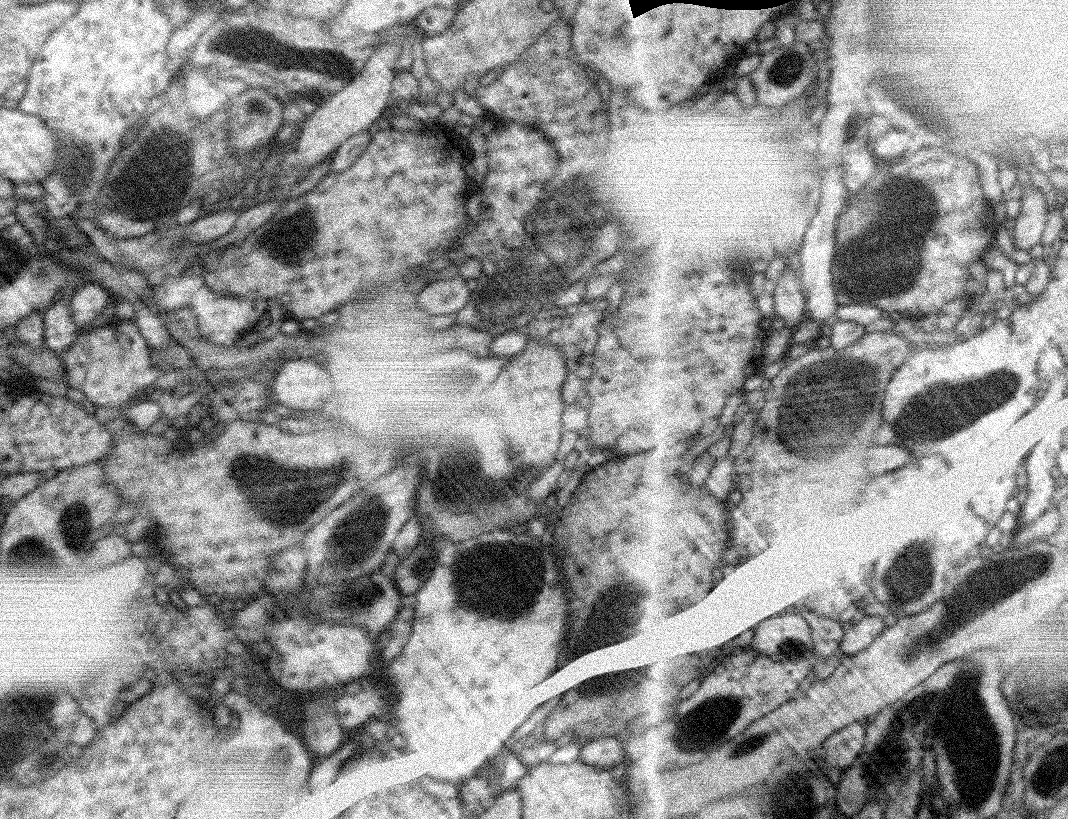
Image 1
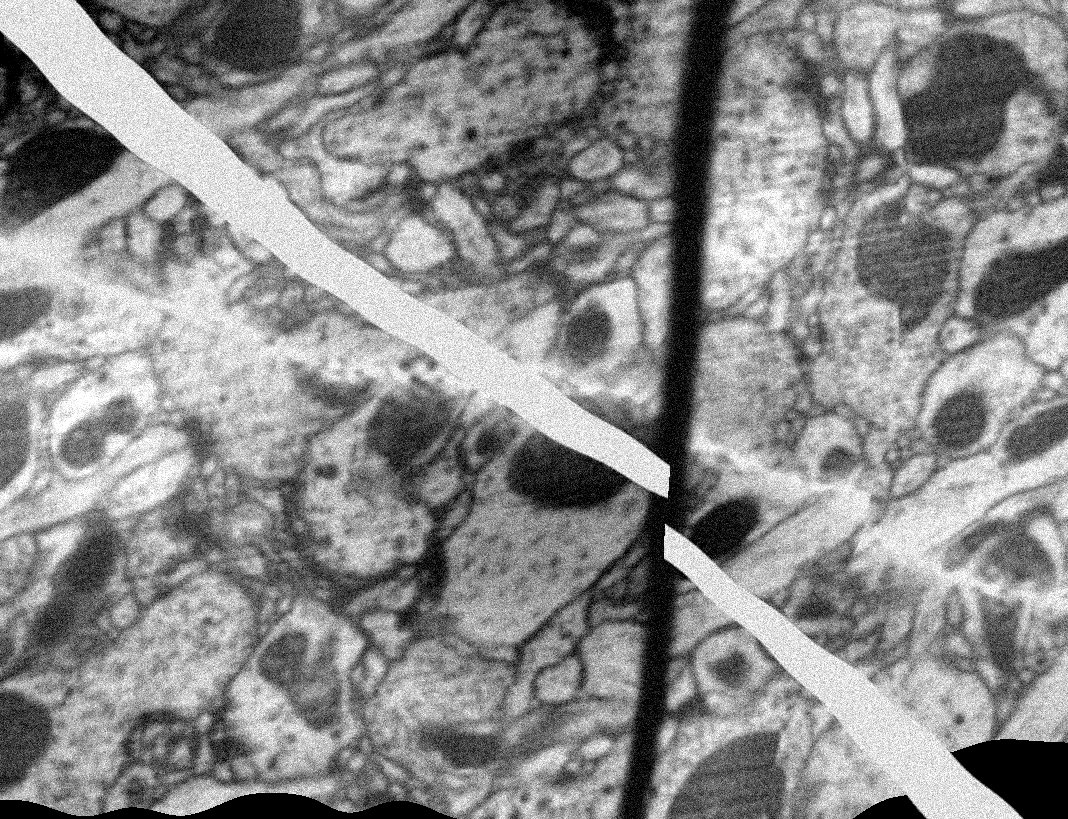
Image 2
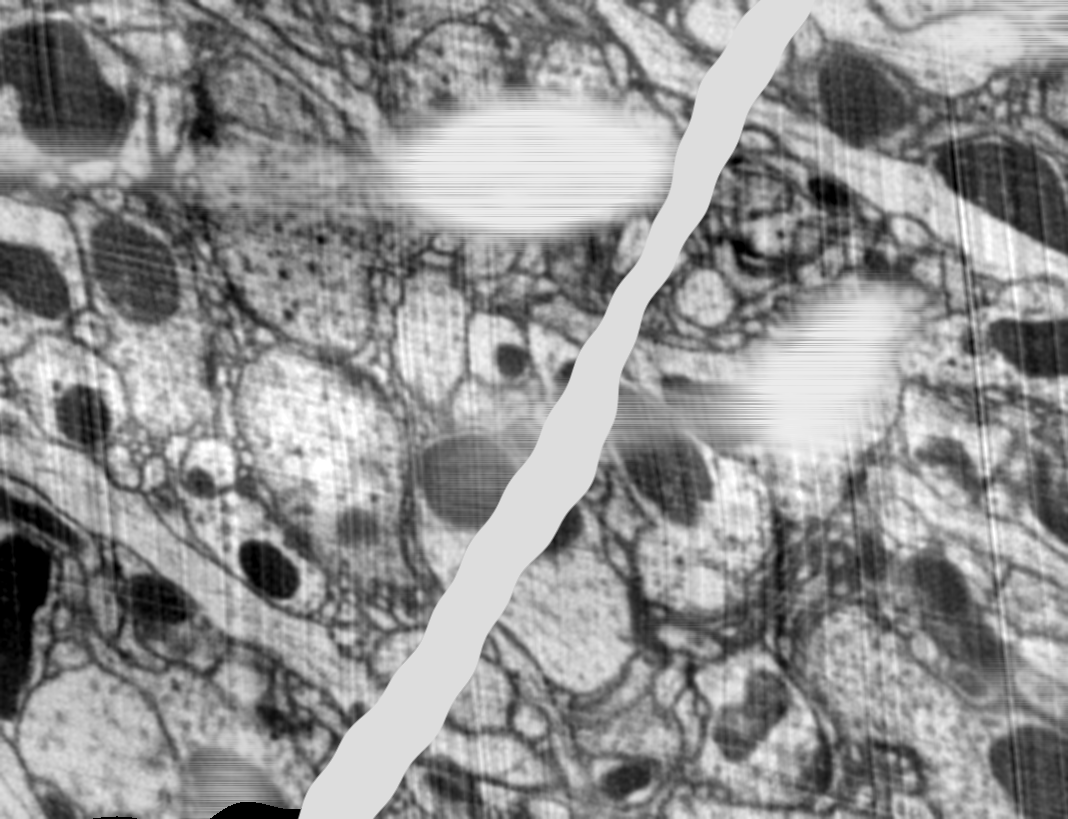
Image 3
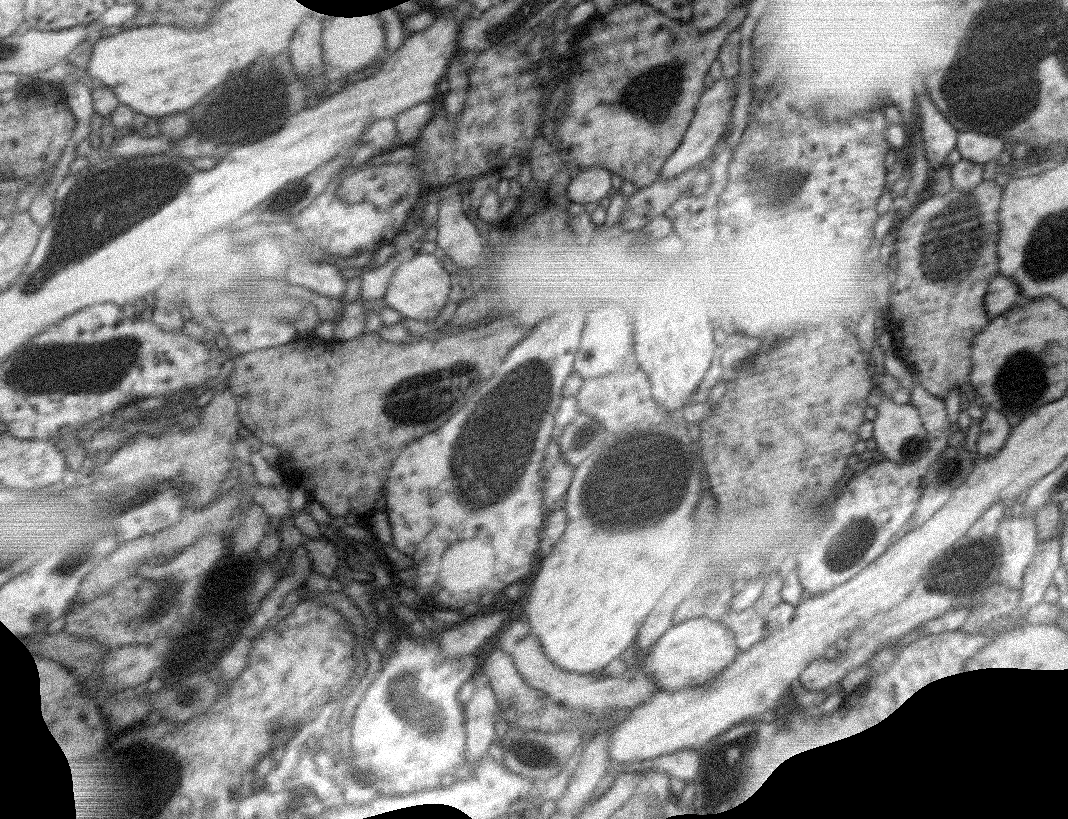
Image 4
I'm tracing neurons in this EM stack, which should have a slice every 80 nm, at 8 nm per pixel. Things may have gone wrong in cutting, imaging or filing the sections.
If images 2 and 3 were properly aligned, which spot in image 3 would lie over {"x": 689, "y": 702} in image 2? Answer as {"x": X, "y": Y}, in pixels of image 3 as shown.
{"x": 276, "y": 715}

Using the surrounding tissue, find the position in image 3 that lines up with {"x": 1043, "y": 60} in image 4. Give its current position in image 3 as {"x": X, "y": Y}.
{"x": 16, "y": 89}

